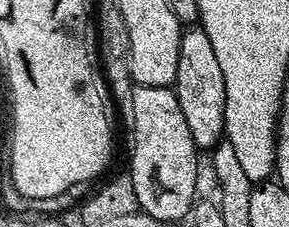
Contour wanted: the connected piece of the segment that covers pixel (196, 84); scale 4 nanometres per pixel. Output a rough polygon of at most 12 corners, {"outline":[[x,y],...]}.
{"outline":[[200,24],[182,29],[177,91],[191,140],[225,133],[225,85]]}

